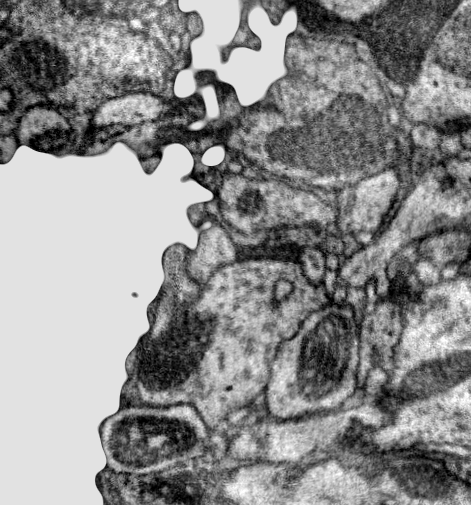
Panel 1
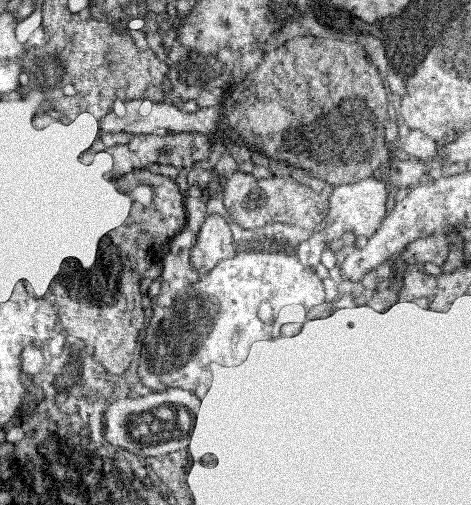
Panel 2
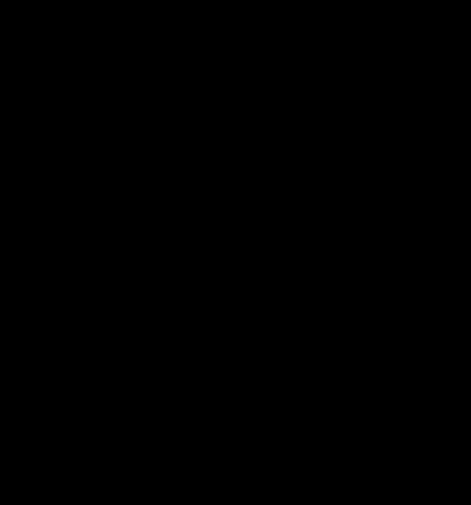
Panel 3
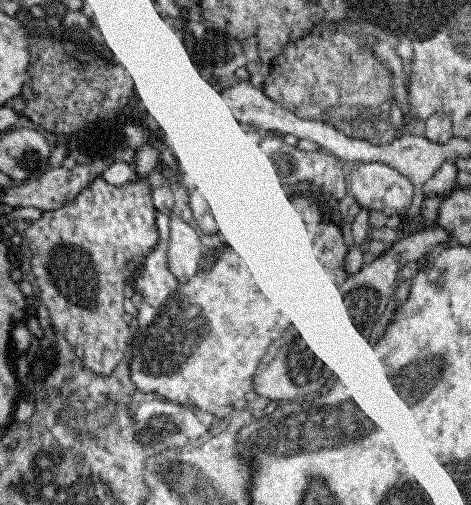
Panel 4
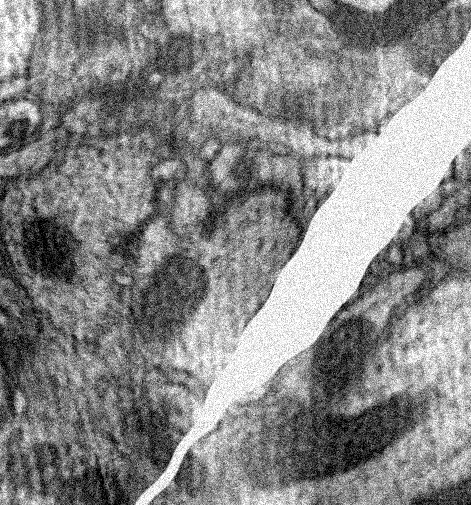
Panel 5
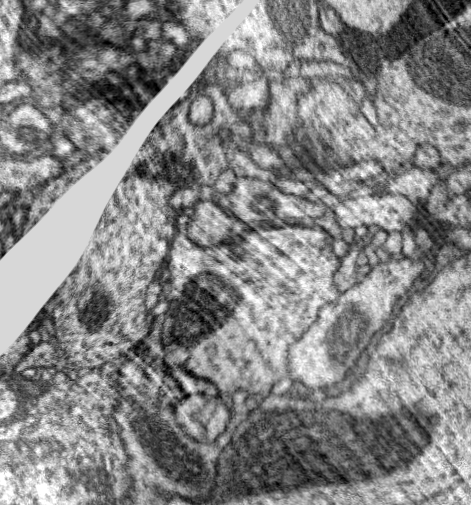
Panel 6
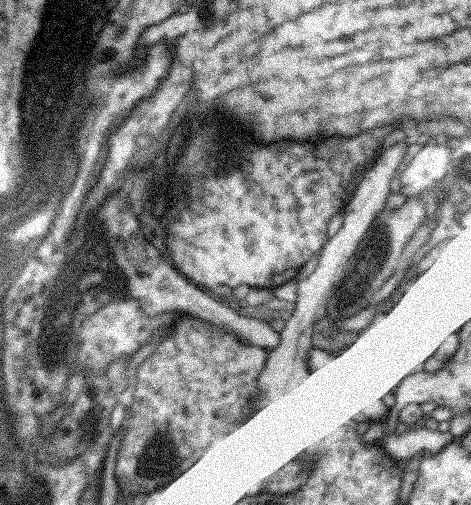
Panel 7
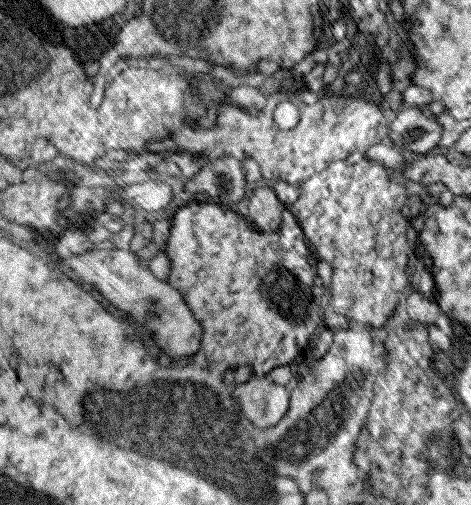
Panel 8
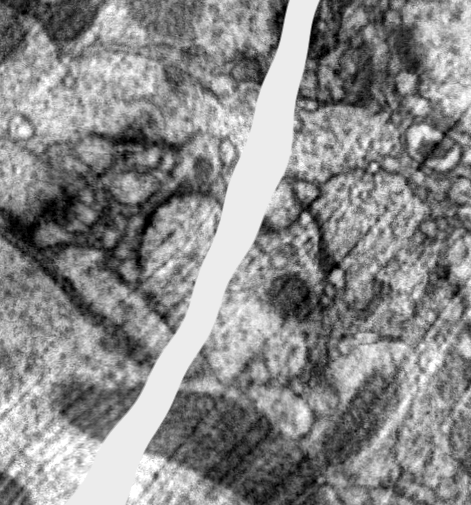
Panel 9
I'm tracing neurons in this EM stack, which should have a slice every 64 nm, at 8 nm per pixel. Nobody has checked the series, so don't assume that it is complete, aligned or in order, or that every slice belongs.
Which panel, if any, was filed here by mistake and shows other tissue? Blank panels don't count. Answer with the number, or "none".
7

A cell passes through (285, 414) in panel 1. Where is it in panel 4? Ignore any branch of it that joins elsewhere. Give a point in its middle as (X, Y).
(299, 363)

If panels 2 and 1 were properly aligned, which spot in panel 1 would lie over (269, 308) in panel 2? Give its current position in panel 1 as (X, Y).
(280, 304)

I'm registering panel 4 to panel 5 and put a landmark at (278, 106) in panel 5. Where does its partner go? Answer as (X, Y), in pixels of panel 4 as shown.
(314, 106)

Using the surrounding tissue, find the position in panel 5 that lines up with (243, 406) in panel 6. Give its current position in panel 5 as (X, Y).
(236, 410)

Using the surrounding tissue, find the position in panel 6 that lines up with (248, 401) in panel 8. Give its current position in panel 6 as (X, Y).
(222, 416)

